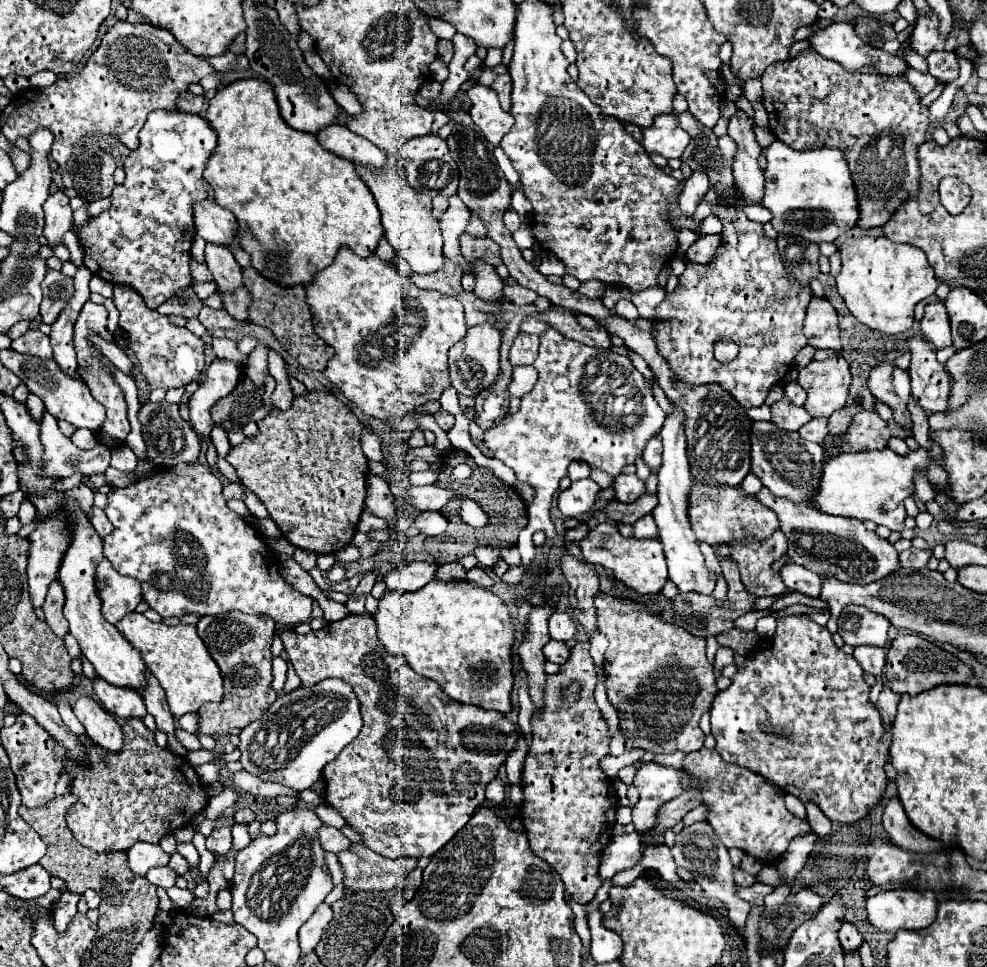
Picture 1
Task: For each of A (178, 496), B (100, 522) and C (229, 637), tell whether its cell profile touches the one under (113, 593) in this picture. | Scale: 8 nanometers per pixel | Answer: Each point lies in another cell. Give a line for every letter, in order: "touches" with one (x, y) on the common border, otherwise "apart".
A: touches (125, 575)
B: apart
C: apart

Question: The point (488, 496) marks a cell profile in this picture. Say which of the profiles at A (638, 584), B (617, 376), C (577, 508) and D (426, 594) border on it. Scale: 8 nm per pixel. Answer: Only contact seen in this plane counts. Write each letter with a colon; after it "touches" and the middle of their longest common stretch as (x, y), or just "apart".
A: apart
B: touches (525, 526)
C: apart
D: apart

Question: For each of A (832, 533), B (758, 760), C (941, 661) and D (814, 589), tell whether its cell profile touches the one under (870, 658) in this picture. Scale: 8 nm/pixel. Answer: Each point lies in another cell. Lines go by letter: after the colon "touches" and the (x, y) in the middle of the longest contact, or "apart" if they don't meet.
A: apart
B: touches (858, 663)
C: touches (885, 662)
D: apart

